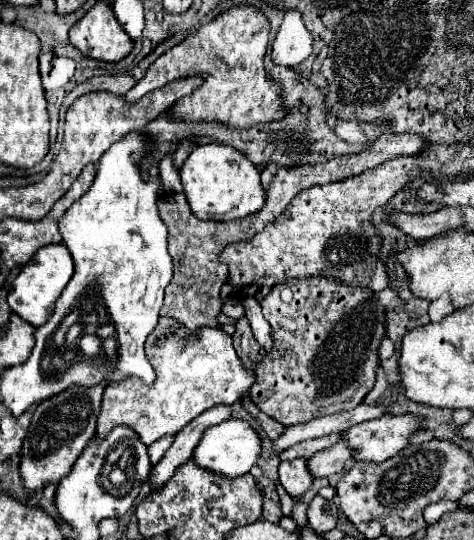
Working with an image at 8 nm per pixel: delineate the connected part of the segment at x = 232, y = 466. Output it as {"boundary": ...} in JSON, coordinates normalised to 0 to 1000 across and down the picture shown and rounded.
{"boundary":[[[477,778],[460,789],[439,793],[405,837],[405,856],[414,863],[464,878],[473,885],[515,881],[544,856],[544,848],[549,848],[549,811],[519,778]]]}

